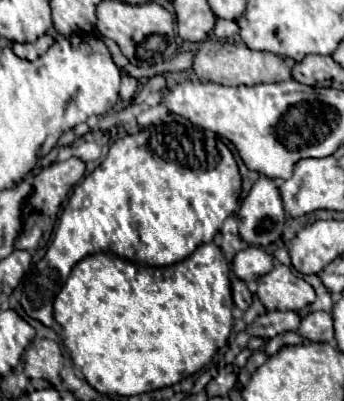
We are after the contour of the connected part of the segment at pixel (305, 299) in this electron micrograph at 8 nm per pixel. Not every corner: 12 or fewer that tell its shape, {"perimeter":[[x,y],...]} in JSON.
{"perimeter":[[289,266],[259,280],[257,296],[271,310],[303,310],[315,290]]}

